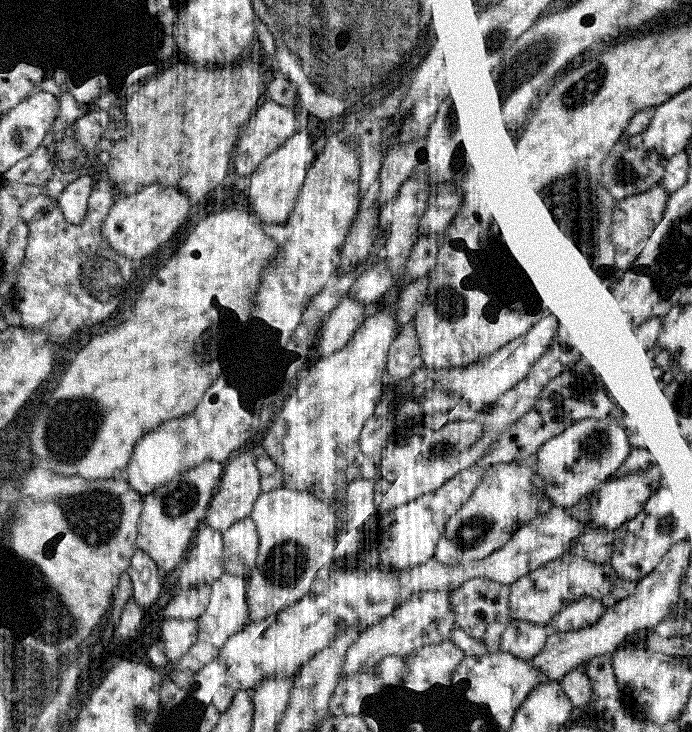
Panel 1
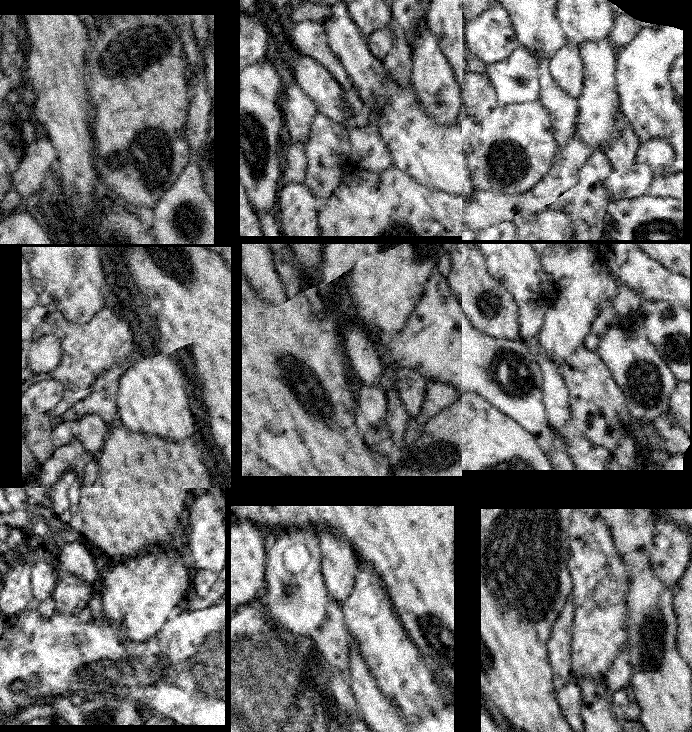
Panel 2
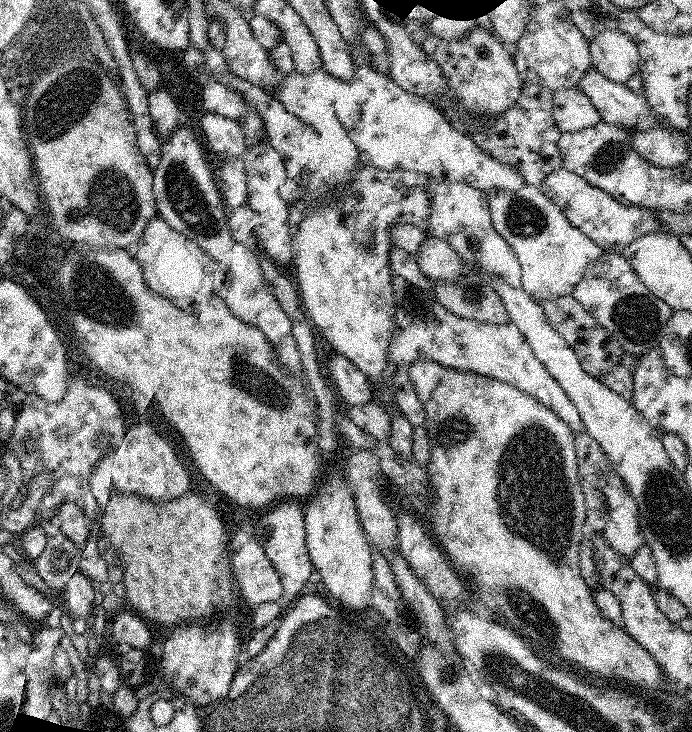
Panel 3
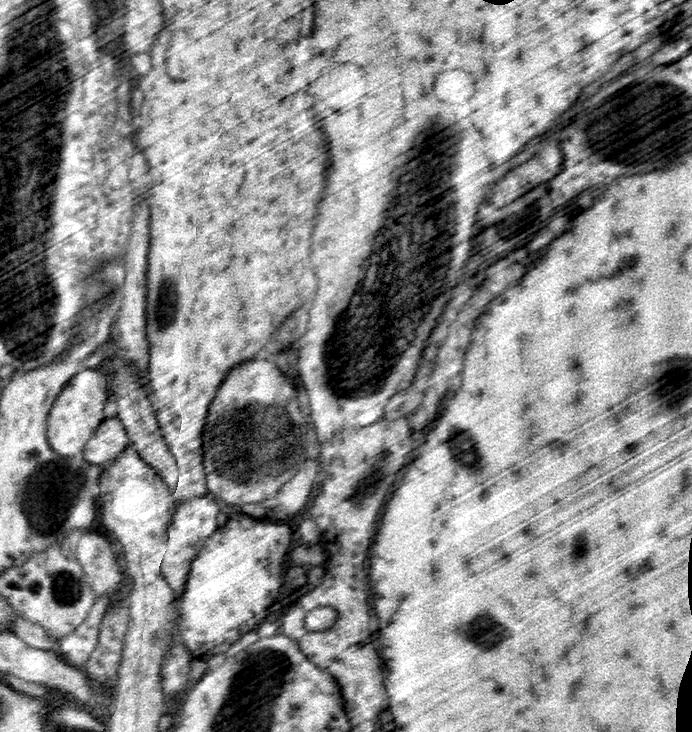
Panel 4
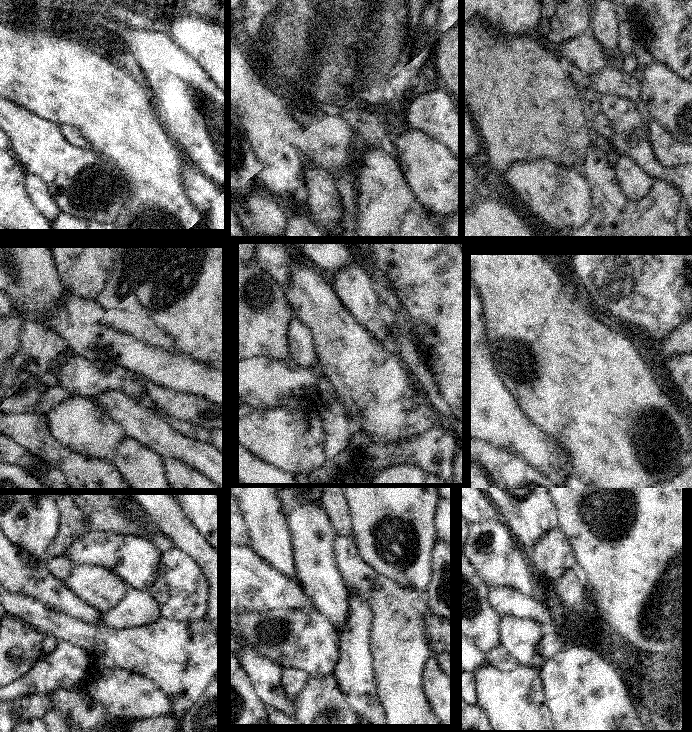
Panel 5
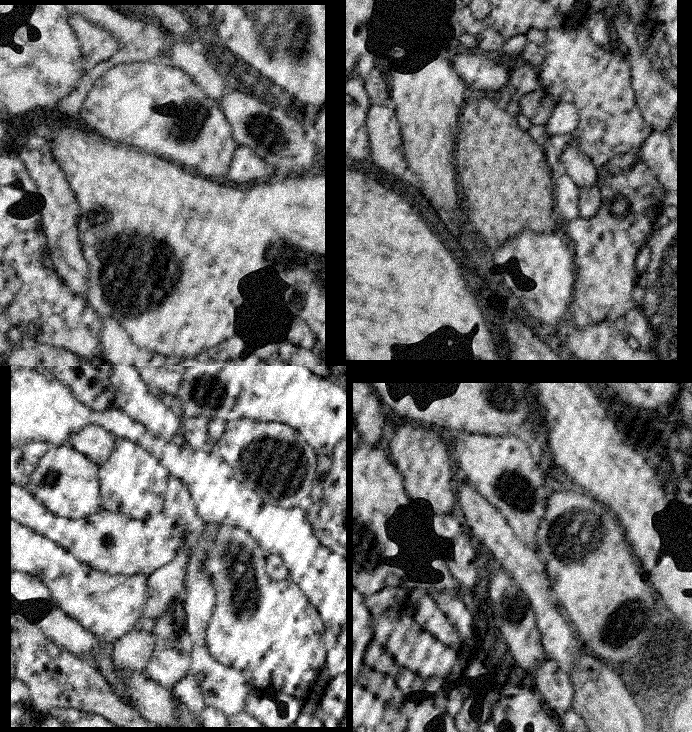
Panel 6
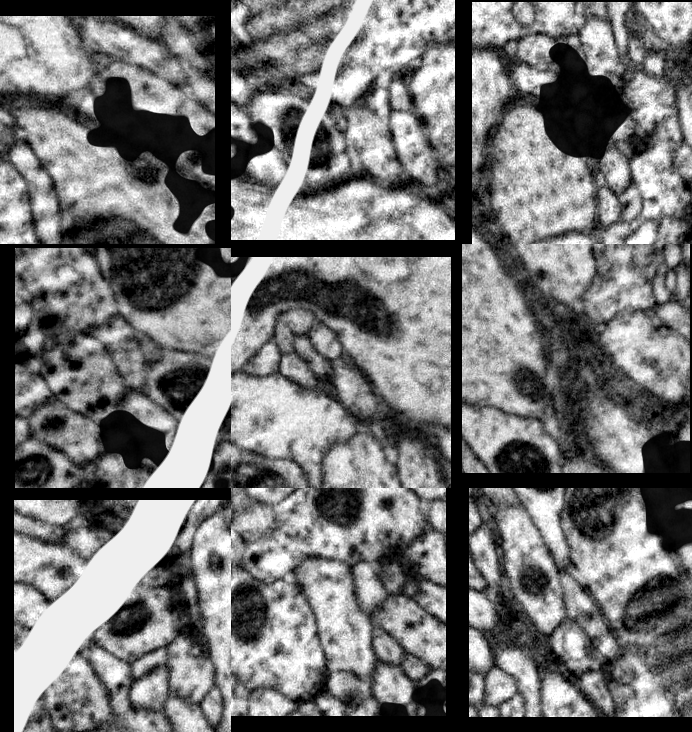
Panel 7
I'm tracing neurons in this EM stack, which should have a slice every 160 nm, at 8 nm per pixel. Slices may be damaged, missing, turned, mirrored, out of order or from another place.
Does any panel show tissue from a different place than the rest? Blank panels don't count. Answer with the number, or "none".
4

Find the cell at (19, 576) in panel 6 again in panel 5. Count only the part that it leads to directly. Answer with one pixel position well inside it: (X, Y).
(102, 588)

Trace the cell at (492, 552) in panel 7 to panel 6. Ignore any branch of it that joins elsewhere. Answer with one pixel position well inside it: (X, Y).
(461, 559)

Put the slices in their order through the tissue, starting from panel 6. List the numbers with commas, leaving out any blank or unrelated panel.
6, 7, 2, 3, 1, 5

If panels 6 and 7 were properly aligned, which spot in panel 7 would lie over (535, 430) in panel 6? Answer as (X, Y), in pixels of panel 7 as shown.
(538, 405)

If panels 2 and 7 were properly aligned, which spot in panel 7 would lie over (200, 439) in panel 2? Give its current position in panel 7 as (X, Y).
(514, 238)

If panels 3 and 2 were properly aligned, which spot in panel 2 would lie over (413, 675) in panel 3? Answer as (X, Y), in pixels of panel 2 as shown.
(324, 703)

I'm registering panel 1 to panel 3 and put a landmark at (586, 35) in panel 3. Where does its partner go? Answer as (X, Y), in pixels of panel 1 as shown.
(520, 724)

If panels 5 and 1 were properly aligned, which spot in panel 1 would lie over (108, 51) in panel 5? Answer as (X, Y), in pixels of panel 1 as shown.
(591, 36)

